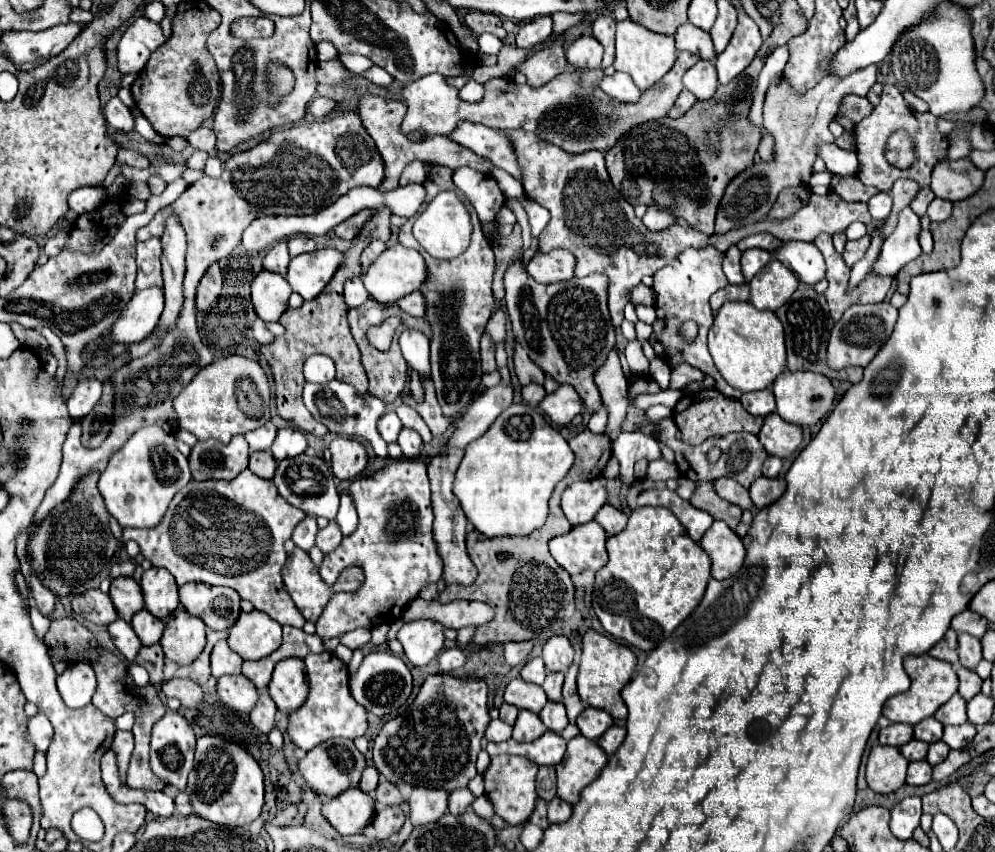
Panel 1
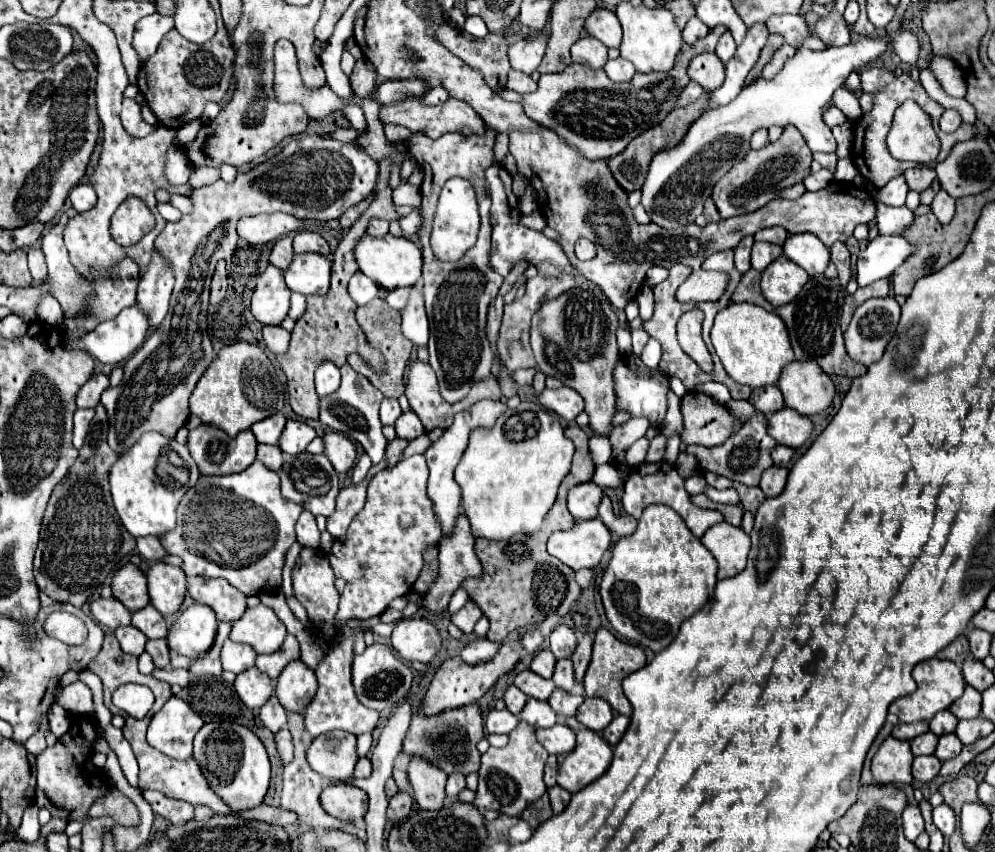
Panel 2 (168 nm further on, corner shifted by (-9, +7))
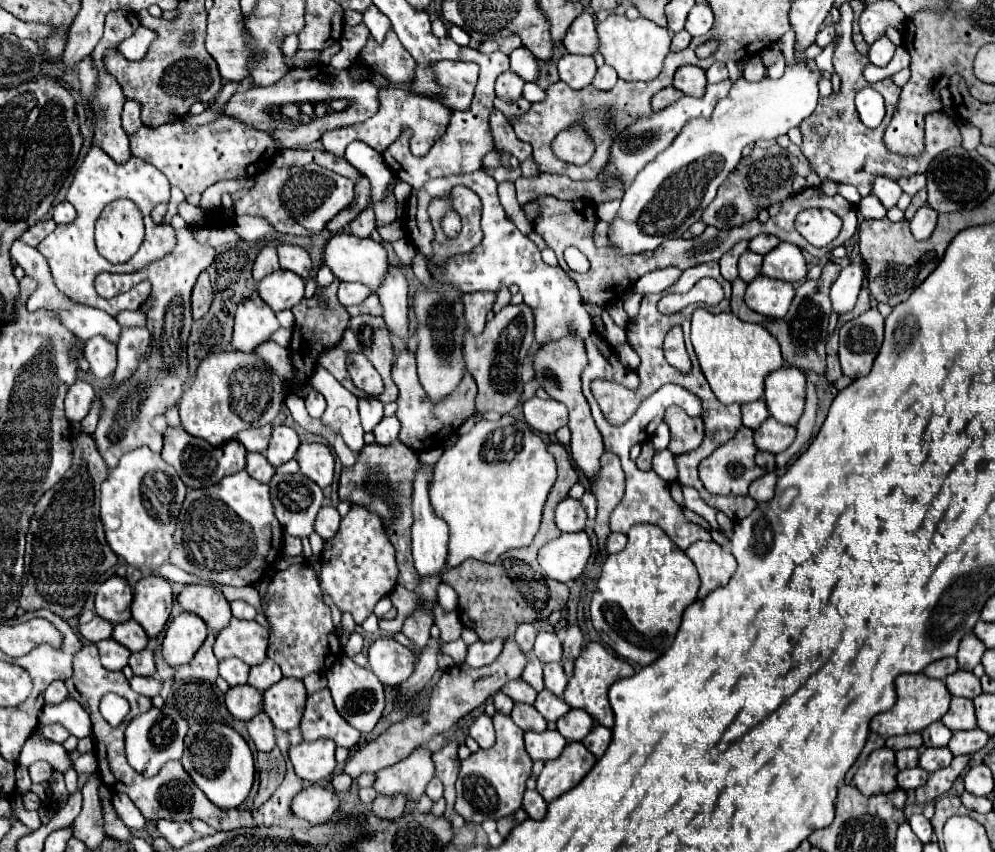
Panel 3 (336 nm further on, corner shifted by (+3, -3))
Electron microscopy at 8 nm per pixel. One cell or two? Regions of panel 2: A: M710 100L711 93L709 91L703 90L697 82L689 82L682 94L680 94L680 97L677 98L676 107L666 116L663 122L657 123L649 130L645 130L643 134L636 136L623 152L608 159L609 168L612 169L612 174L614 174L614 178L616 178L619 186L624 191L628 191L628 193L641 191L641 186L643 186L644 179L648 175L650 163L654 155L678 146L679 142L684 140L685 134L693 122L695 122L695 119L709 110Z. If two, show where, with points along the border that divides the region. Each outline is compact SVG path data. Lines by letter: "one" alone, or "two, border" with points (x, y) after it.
A: two, border (705, 91), (690, 104), (676, 107)

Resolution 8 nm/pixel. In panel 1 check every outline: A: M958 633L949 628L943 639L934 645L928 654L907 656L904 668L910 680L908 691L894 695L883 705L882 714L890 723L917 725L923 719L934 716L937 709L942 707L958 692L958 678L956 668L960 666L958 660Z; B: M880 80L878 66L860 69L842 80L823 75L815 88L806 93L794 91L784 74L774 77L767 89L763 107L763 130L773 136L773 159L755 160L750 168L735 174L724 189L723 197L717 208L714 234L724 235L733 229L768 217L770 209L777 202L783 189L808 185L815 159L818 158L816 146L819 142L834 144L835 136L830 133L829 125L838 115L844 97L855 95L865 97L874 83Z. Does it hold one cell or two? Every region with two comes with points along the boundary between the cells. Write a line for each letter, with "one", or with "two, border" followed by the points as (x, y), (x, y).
A: two, border (928, 653), (930, 656), (948, 661), (955, 668)
B: one

